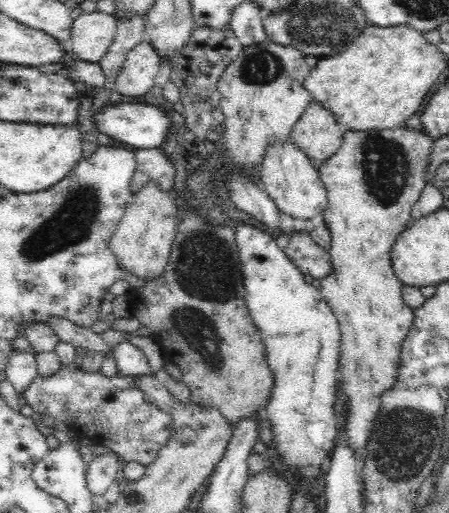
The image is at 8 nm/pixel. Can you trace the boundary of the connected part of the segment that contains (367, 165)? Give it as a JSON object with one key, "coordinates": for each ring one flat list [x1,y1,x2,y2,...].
{"coordinates":[[407,127,406,131,402,131,400,128,374,129,370,131,346,130,342,136,343,142,338,148,338,151,336,151,330,159,324,160,322,167,318,169,327,196,327,204,326,207,323,208,321,220,325,222,331,235,331,244,328,249,328,252,330,252,331,272,321,280,319,292,325,299,325,302,328,303,332,313,337,317,341,333,338,381,339,393,341,393,343,397,343,422,339,425,339,439,345,441,347,446,352,450,353,457,358,461,358,470,361,476,367,440,370,439,371,431,375,427,375,419,379,413,379,397,382,396,384,391,388,391,388,389,394,387,395,377,397,376,399,367,400,348,403,345,407,333,410,331,411,324,414,323,414,310,408,307,406,302,404,302,404,298,402,298,402,287,404,287,404,284,398,279,391,265,391,248,394,247,395,240,398,239,399,235,402,235,402,232,408,227,410,223,410,208,414,201,420,197,422,189,424,189,427,184,426,171,428,171,428,167,430,167,433,139,428,138,427,135,421,135,421,132,415,129,409,129]]}

